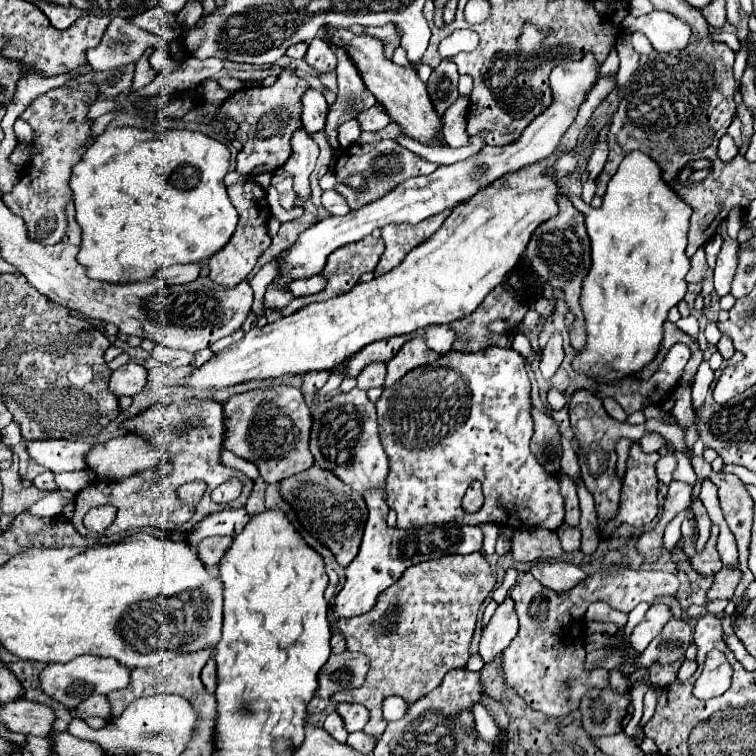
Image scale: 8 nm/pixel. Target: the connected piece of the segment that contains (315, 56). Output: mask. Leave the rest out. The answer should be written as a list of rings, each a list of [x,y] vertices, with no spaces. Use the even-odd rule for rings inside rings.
[[[323,39],[311,41],[307,55],[305,55],[305,61],[309,63],[309,67],[313,67],[319,73],[329,73],[329,71],[335,71],[335,67],[337,67],[335,51]]]

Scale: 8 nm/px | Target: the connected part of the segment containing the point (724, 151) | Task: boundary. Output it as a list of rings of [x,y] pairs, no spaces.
[[[723,135],[723,137],[721,137],[717,151],[719,151],[719,159],[721,159],[721,161],[731,161],[731,159],[737,155],[737,147],[735,147],[731,135]]]

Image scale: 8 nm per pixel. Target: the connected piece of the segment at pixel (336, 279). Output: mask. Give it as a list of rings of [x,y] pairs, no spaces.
[[[369,235],[369,237],[365,237],[365,239],[357,241],[357,243],[349,243],[349,245],[345,245],[345,247],[339,247],[337,251],[333,251],[333,255],[329,255],[329,259],[327,259],[327,263],[325,263],[325,267],[323,267],[323,271],[321,271],[321,275],[327,279],[327,287],[325,287],[321,293],[309,295],[309,297],[297,297],[297,299],[293,299],[291,303],[287,303],[285,307],[273,307],[273,311],[277,311],[279,315],[287,317],[287,315],[293,315],[295,311],[307,307],[309,303],[327,301],[327,299],[331,299],[331,297],[337,297],[337,295],[343,295],[343,293],[351,291],[351,289],[357,285],[357,281],[359,281],[359,277],[361,277],[363,273],[375,269],[377,261],[379,261],[381,255],[383,255],[383,249],[385,249],[383,239],[375,239],[373,235]]]

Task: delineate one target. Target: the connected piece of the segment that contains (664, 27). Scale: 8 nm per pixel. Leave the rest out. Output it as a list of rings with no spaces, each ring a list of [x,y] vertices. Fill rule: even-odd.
[[[651,11],[649,15],[643,15],[643,17],[627,15],[627,19],[623,21],[623,29],[625,29],[625,33],[635,33],[635,31],[645,33],[653,49],[661,51],[661,53],[687,47],[691,43],[691,35],[693,35],[691,27],[685,21],[681,21],[675,15],[665,13],[665,11]],[[657,29],[659,29],[661,41],[657,39]]]

